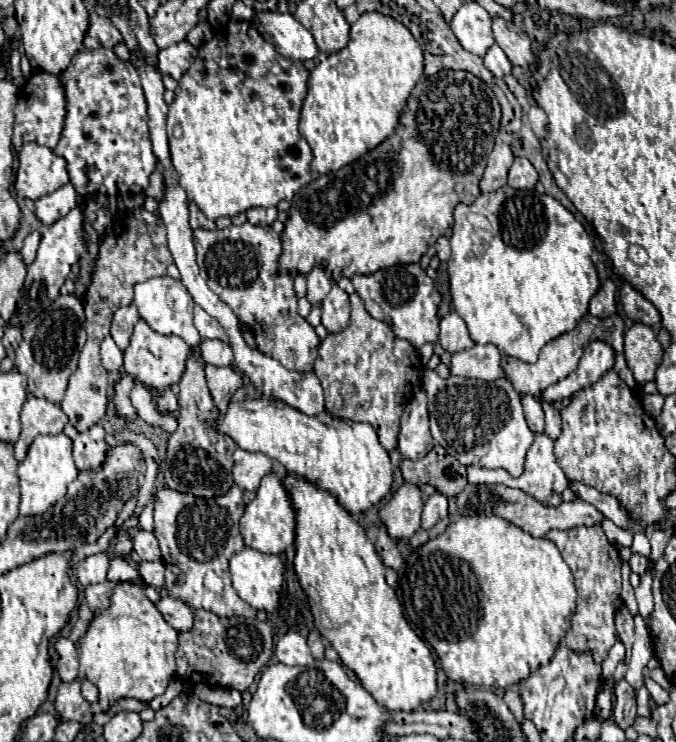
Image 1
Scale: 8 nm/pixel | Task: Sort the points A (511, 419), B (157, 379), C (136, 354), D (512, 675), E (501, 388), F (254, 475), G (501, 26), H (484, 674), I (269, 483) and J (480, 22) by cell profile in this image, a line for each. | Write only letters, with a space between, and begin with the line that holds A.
A E
B C
D H
F
G
I
J

